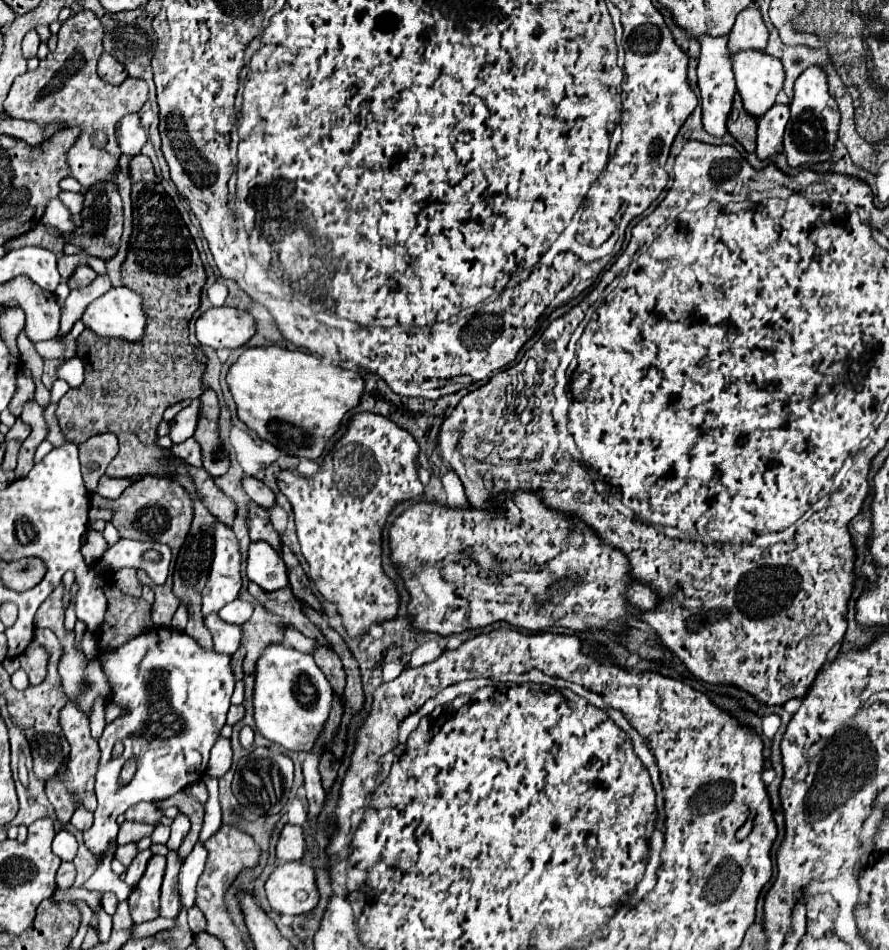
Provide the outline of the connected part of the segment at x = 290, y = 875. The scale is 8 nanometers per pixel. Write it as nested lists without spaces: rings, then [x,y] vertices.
[[[301,861],[277,865],[265,883],[265,891],[271,909],[281,915],[307,913],[319,901],[313,867]]]

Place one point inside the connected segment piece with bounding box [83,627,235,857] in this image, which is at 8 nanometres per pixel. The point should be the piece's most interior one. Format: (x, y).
(176, 695)

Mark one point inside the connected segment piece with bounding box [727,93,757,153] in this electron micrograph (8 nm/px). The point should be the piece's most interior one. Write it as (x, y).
(741, 125)

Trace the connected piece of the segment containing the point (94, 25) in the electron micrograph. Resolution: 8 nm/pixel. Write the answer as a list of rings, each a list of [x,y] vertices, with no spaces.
[[[79,11],[59,29],[59,43],[35,71],[19,75],[5,99],[5,111],[15,119],[27,119],[41,127],[61,123],[81,127],[81,135],[67,151],[67,165],[83,189],[111,177],[119,147],[115,141],[115,125],[123,115],[137,113],[147,101],[147,83],[127,77],[121,85],[111,85],[97,75],[97,61],[103,55],[103,27],[91,11]]]

